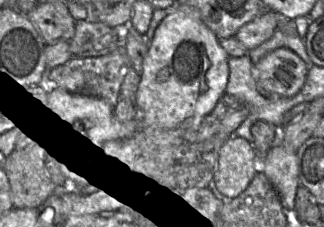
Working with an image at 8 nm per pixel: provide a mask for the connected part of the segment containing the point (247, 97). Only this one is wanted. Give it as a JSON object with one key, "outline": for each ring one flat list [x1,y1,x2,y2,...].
{"outline":[[248,54,230,57,228,66,229,76,225,93,236,96,248,110,247,118,234,134,253,143,251,128,255,122,266,121,274,125,282,125,284,115,298,103,292,101,292,98,263,95,254,78,254,65]]}

